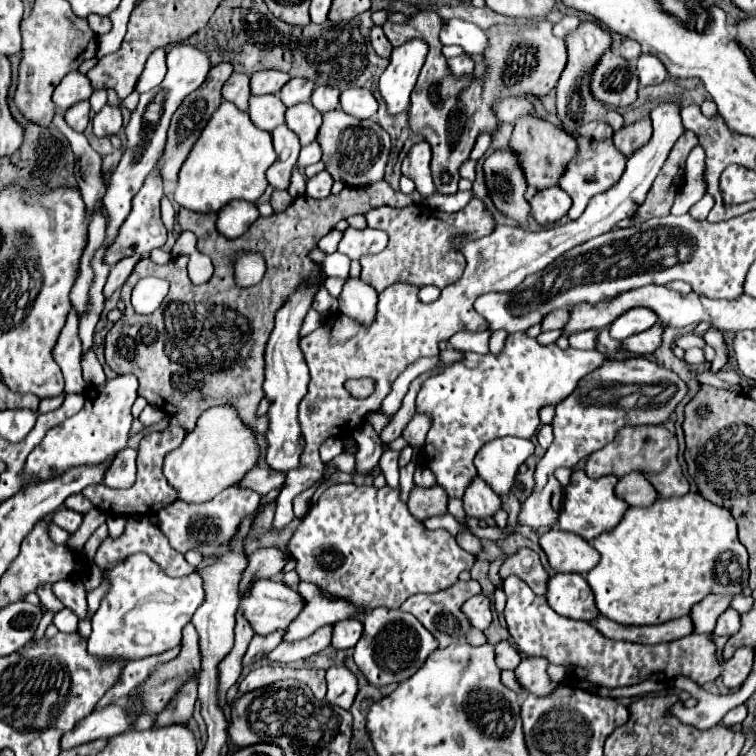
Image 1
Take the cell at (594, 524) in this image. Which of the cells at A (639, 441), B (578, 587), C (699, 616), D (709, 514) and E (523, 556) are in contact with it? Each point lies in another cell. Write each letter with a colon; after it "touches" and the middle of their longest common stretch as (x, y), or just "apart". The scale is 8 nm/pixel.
A: touches (600, 476)
B: apart
C: apart
D: touches (613, 527)
E: apart

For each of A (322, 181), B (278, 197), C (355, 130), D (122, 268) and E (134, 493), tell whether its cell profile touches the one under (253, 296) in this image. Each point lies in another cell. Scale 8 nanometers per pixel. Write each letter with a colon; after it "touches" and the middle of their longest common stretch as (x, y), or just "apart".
A: touches (317, 198)
B: touches (286, 208)
C: touches (365, 185)
D: touches (131, 273)
E: touches (179, 425)

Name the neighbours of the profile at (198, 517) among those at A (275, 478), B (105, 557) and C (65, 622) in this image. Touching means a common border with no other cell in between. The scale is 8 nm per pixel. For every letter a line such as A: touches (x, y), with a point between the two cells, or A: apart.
A: touches (248, 489)
B: touches (169, 541)
C: apart

